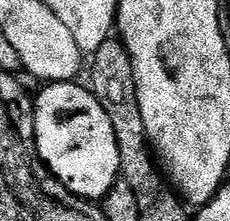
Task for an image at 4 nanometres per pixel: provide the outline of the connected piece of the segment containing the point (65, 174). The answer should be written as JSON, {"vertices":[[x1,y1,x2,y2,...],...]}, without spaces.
{"vertices":[[48,82,43,85,40,97,35,97,36,105,36,149,40,161,51,170,62,186,66,186,76,196,93,202,103,201,104,195,121,179,118,138,114,138,114,126,98,98,80,82]]}

